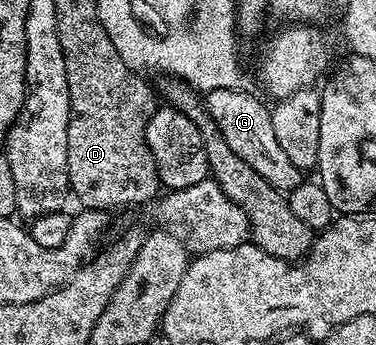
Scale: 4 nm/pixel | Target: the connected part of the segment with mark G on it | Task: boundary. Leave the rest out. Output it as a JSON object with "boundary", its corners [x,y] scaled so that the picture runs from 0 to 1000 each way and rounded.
{"boundary":[[[585,255],[582,261],[556,264],[545,275],[543,304],[548,322],[574,348],[574,365],[585,371],[585,388],[596,406],[606,406],[606,423],[638,464],[660,464],[723,545],[769,557],[785,551],[809,522],[809,499],[766,464],[766,449],[755,443],[755,429],[745,429],[742,412],[734,409],[734,380],[723,371],[723,336],[718,333],[721,310],[705,307],[691,287],[676,272],[662,272],[662,258],[609,261]]]}

